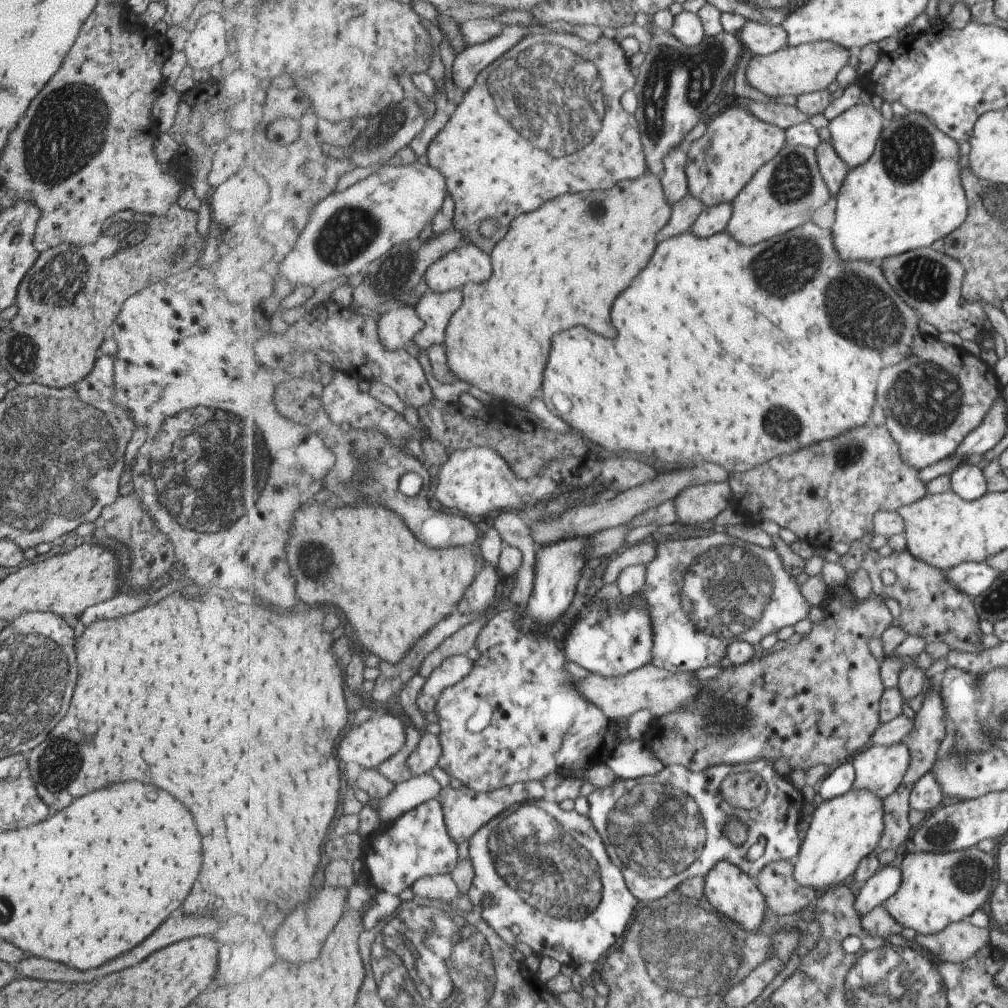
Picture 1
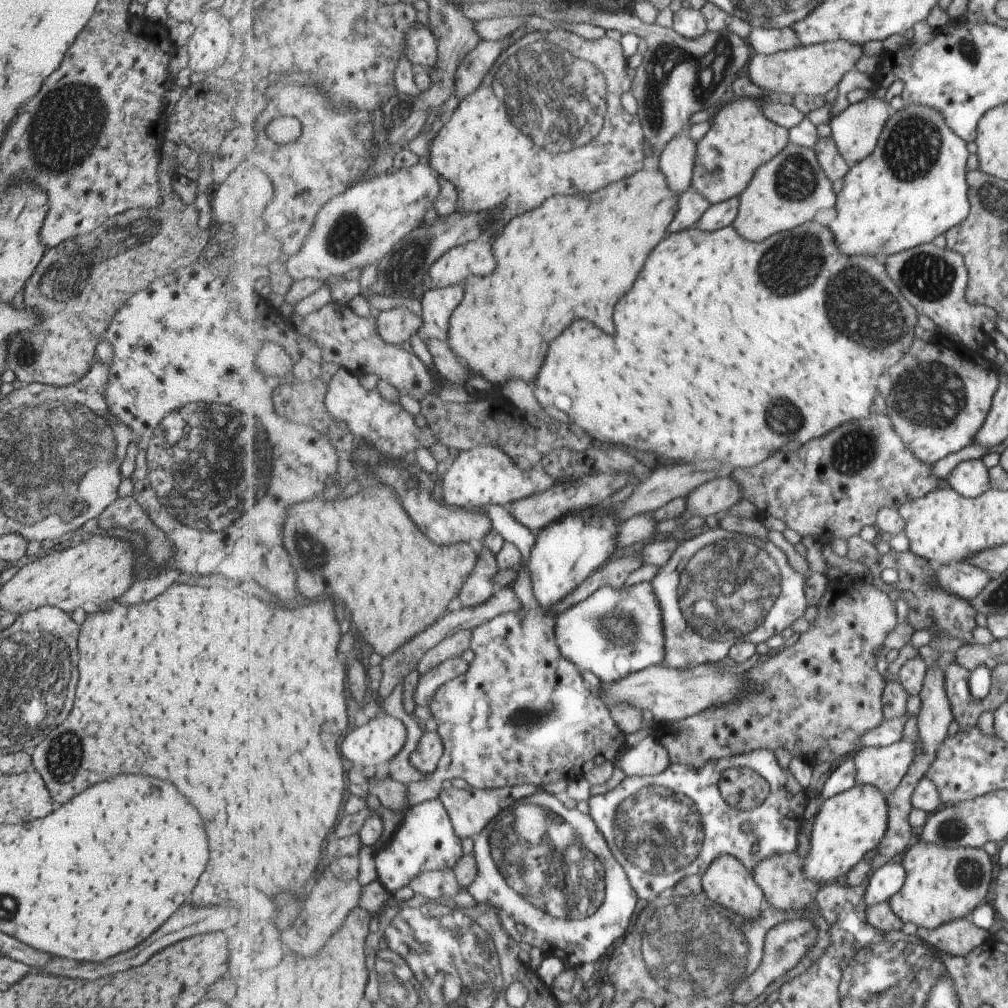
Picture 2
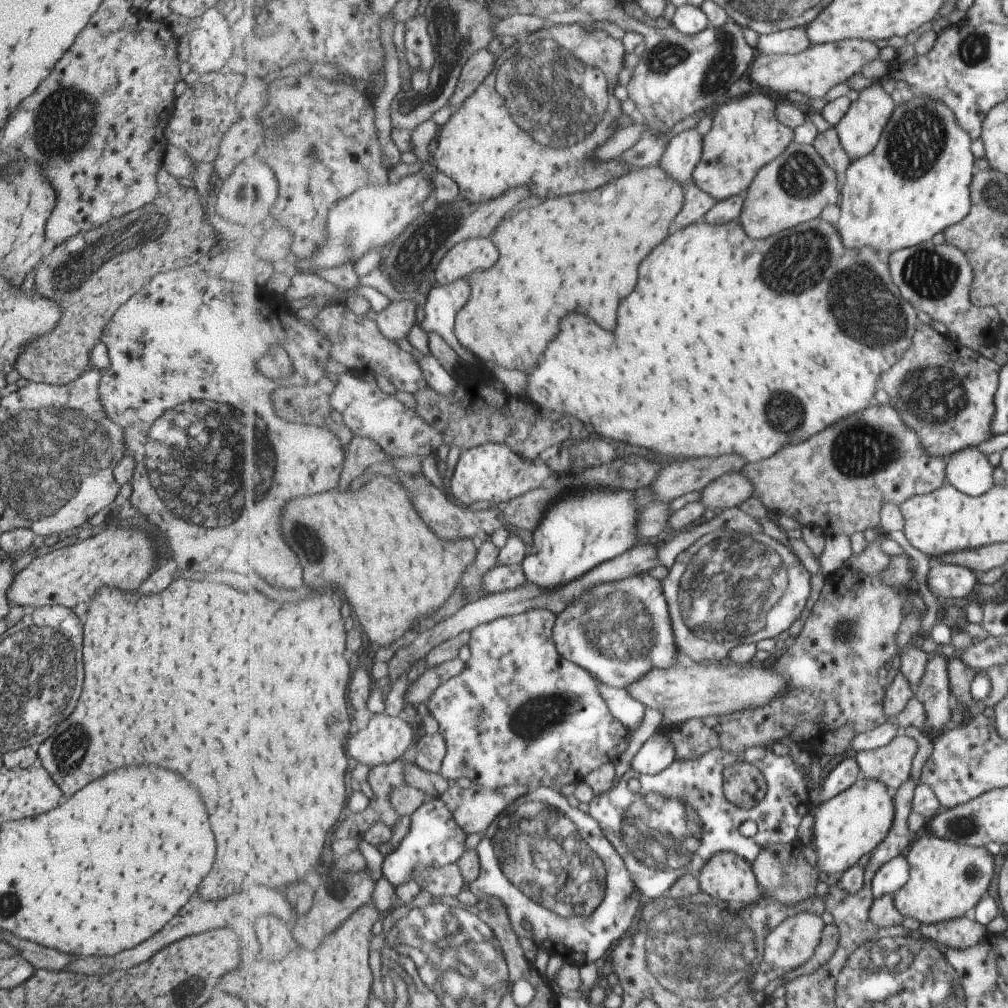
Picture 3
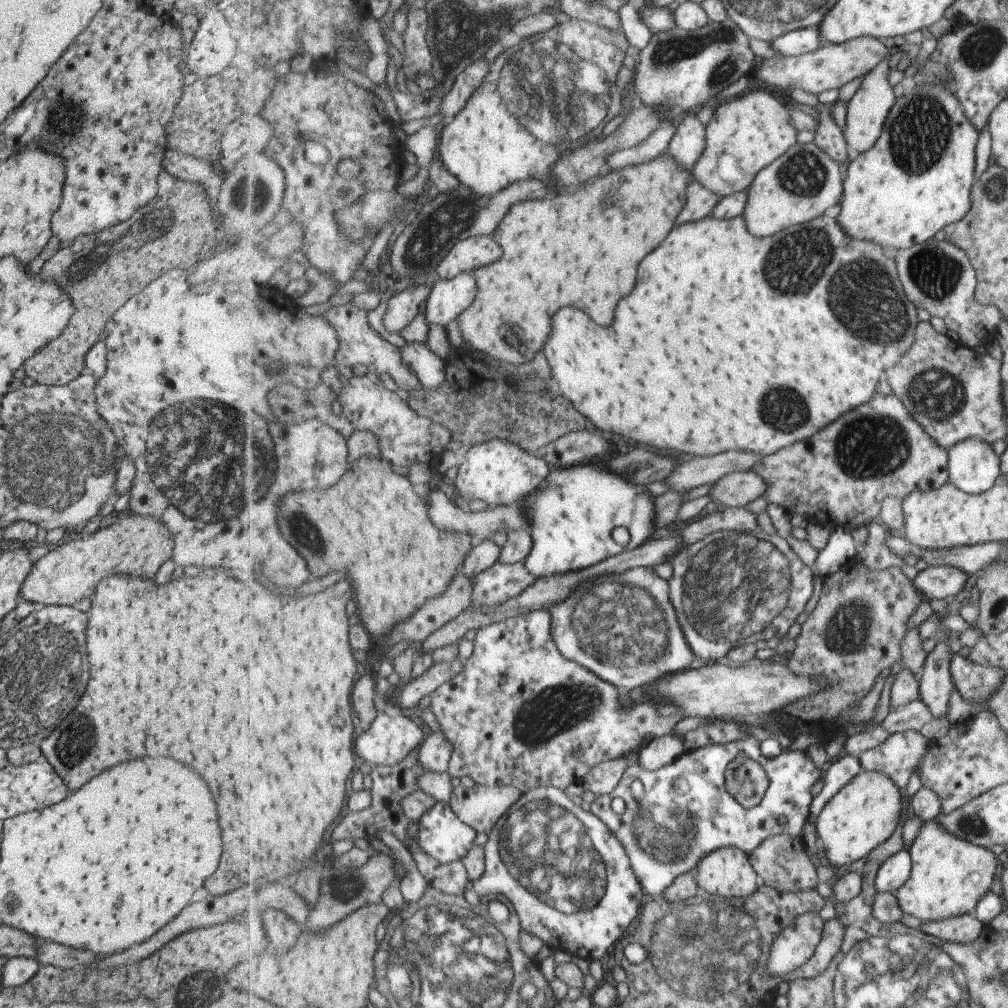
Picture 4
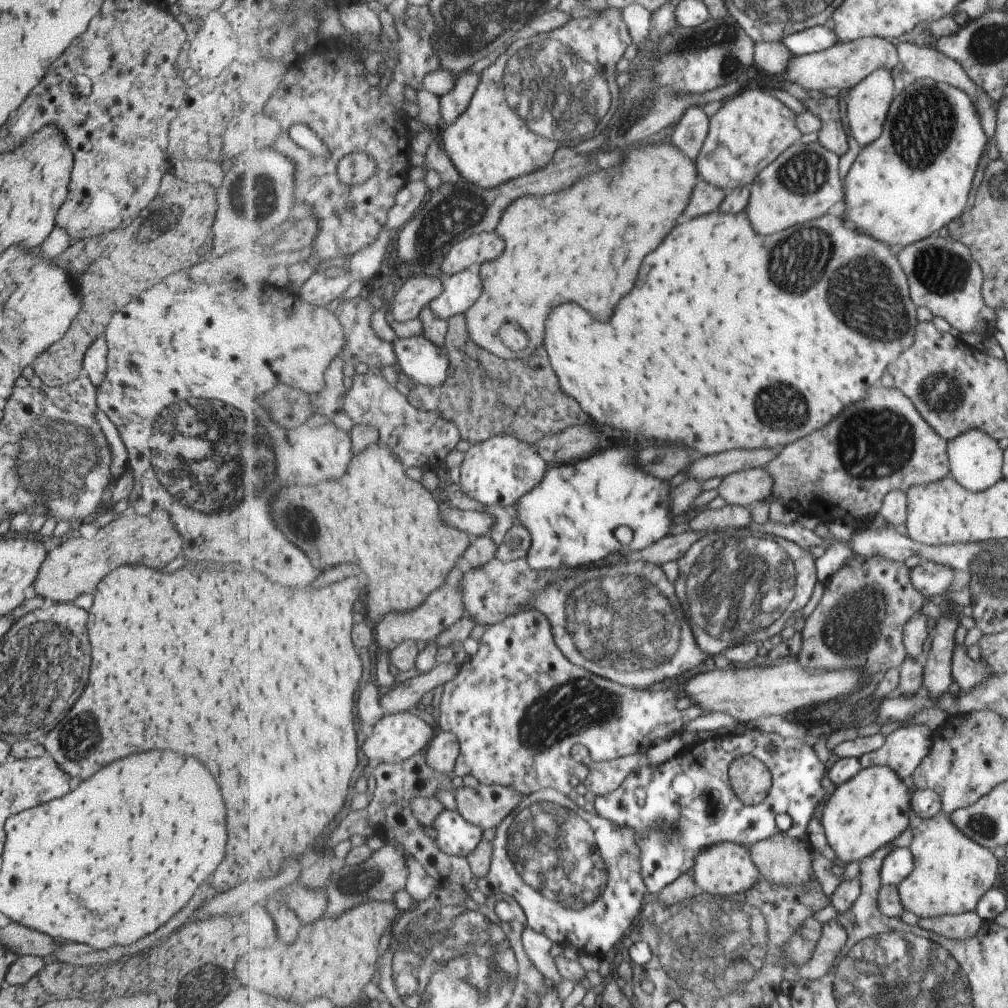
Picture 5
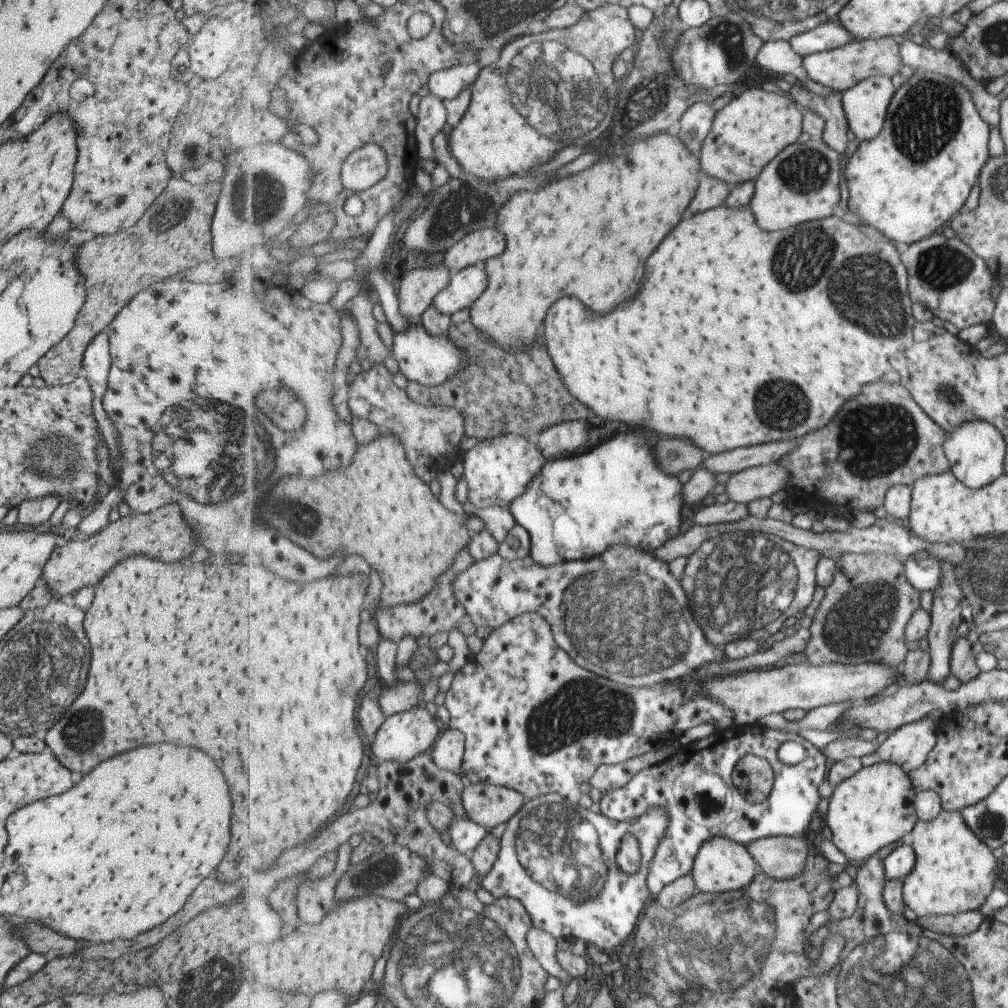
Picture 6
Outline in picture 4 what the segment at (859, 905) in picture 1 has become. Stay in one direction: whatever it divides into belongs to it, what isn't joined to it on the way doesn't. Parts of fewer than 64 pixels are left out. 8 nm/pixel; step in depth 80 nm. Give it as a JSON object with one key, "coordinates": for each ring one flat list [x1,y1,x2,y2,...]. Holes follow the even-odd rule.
{"coordinates":[[908,849,897,852,893,858,885,861,878,872,876,887,878,892,894,892,909,880,911,859]]}

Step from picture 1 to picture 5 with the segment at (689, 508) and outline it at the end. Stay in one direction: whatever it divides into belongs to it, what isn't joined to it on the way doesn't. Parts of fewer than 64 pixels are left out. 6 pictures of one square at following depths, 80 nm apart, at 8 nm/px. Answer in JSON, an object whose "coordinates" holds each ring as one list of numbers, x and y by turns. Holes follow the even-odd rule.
{"coordinates":[[750,468,726,476,718,489,727,504,752,506,774,494,774,476,765,468]]}

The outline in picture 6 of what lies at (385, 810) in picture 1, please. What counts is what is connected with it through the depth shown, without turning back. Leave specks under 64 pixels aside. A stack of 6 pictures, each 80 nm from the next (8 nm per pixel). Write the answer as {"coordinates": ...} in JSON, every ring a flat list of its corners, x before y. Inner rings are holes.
{"coordinates":[[525,612,516,619,510,620,498,629,494,629,490,636,485,639,481,650,473,662,468,662,459,672,455,674,450,689,445,694,445,706,450,714,449,728,462,730,466,734,466,753,464,758,464,770,473,770,478,774,480,782,494,784,502,787,509,787,517,790,527,798,537,798,549,792,557,792,561,797,566,797,579,788,585,782,589,783,595,776,597,769,601,765,616,765,627,762,632,758,647,754,655,748,675,742,680,736,683,736,689,728,705,724,706,722,714,724,717,729,728,729,735,724,735,713,731,708,726,707,719,699,707,696,697,695,691,700,685,696,683,682,664,683,654,687,630,687,624,684,617,684,607,677,595,674,589,669,583,668,577,660,574,660,565,649,562,649,552,629,552,624,541,614,537,612]]}

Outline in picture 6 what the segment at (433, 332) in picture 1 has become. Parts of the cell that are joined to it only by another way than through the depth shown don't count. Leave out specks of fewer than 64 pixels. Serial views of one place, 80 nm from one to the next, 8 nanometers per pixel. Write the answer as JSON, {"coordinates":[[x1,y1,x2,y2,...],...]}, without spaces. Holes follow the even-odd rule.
{"coordinates":[[479,264,454,272,447,288,436,296,434,305,443,313,453,316,469,308,484,294,489,284,489,274]]}

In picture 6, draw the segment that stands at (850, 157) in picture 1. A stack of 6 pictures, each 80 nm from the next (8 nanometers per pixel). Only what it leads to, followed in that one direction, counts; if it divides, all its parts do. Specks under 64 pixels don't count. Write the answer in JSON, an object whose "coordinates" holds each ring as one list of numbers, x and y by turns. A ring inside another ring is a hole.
{"coordinates":[[871,77,845,92,844,109,850,128,860,142,880,133,895,93,889,77]]}

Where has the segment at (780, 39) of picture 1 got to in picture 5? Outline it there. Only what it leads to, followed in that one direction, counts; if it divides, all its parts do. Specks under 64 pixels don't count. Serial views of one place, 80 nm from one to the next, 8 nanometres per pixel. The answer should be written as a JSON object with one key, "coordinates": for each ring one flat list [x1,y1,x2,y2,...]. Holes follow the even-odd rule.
{"coordinates":[[819,25,792,35,783,42,795,57,815,54,841,42,833,25]]}

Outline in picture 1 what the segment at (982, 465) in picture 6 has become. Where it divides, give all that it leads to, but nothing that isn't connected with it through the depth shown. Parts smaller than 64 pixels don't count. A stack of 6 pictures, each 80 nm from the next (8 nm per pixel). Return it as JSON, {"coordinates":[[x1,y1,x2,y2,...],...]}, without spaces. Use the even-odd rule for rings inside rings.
{"coordinates":[[961,464,950,472,950,490,963,500,972,501,987,491,983,470,973,464]]}

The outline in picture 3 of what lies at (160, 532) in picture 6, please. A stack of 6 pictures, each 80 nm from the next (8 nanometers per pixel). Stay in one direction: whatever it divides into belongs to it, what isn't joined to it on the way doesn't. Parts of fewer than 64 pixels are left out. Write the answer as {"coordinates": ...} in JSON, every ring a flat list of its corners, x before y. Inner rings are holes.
{"coordinates":[[108,525,85,540,36,556,15,575,6,592,6,599,27,611,51,605,72,609,76,604,87,604,94,592,105,585,135,590,159,567,155,549,153,537,147,531,137,527,116,528,115,525]]}

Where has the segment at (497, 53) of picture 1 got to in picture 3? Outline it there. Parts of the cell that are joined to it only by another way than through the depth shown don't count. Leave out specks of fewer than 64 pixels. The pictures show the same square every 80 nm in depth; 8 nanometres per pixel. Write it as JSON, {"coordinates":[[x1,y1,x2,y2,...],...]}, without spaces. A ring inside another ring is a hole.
{"coordinates":[[483,49,469,59,461,71,455,92,450,98,449,104,453,112,457,112,459,106,472,94,475,94,484,80,493,72,496,58,495,54,493,55,489,50]]}

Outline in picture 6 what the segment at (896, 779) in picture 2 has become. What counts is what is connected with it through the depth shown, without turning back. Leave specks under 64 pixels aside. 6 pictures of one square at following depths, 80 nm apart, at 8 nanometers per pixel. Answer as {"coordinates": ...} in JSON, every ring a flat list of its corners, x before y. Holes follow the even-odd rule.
{"coordinates":[[930,717,906,724,891,732,871,754,862,758,865,767,884,762,900,764,907,772,925,762,928,752,936,746,936,723]]}

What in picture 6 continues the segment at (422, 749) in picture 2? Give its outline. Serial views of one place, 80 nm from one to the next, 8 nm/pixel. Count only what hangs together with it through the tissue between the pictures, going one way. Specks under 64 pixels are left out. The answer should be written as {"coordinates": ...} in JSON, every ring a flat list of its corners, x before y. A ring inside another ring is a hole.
{"coordinates":[[449,728,434,744,431,754,443,770,463,774,466,753,466,734,459,729]]}

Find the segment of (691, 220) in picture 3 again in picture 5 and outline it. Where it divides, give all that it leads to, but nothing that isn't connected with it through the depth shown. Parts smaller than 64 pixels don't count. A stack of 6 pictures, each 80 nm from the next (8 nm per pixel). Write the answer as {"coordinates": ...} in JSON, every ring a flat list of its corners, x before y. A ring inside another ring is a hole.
{"coordinates":[[700,177,689,206,681,216,681,222,719,211,727,195,727,191]]}

